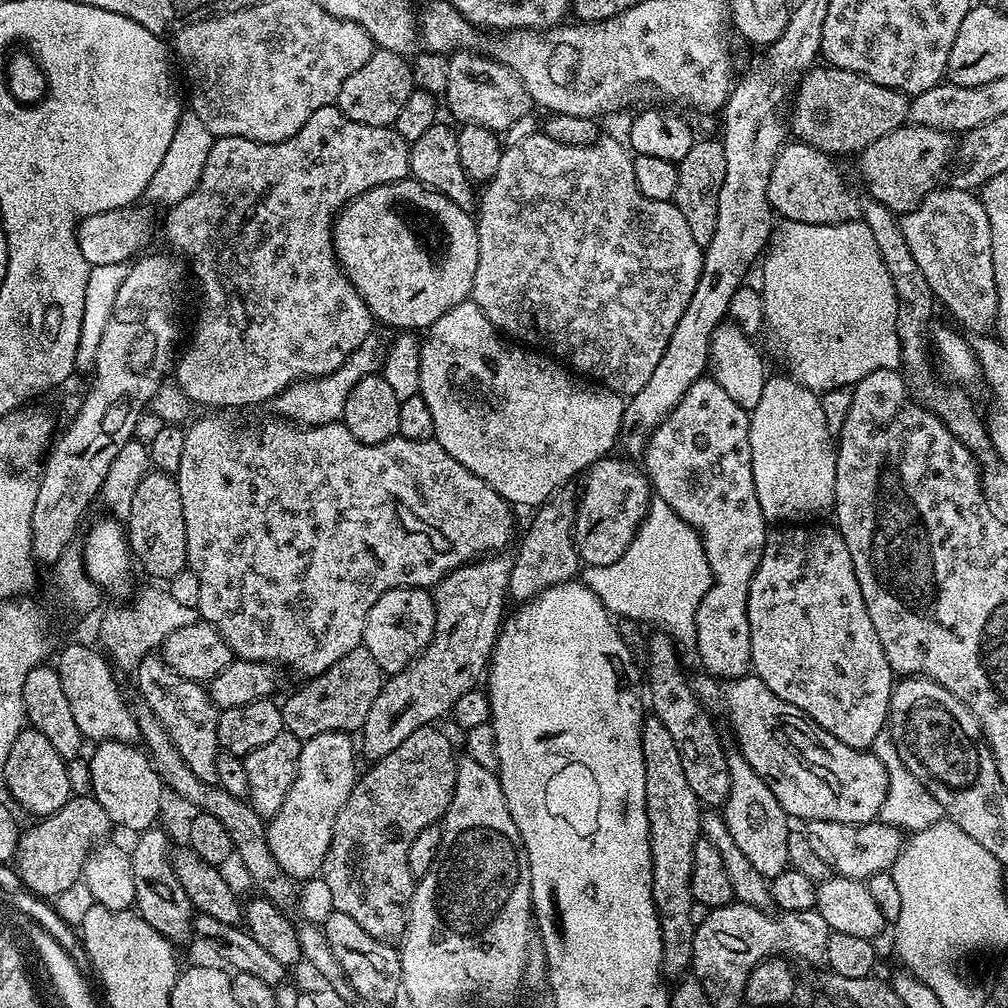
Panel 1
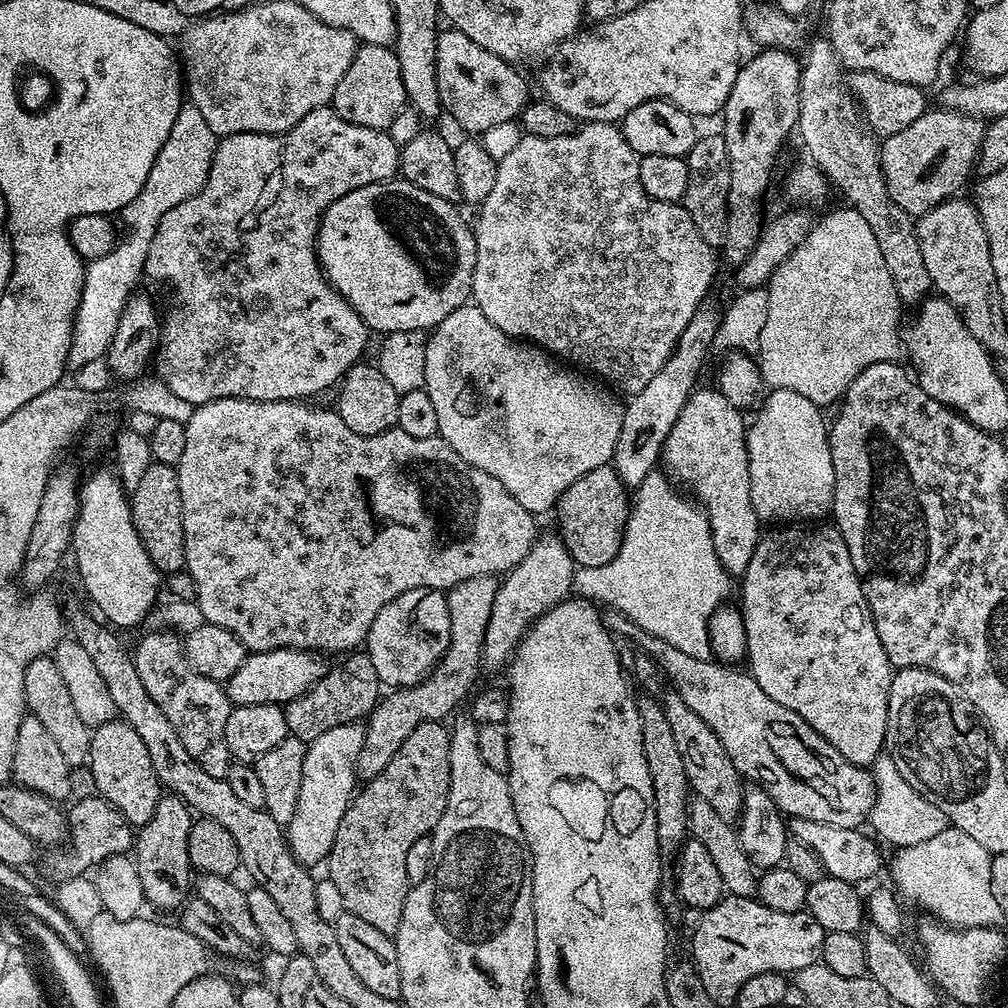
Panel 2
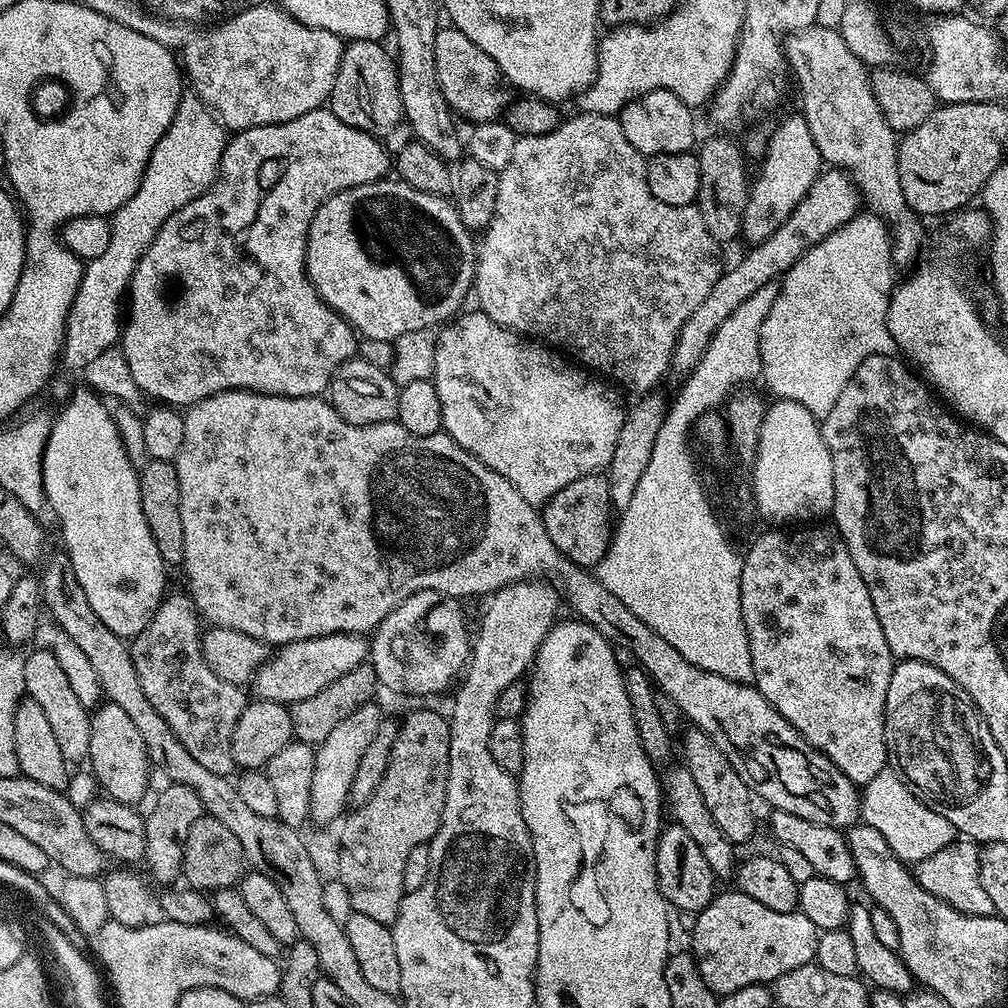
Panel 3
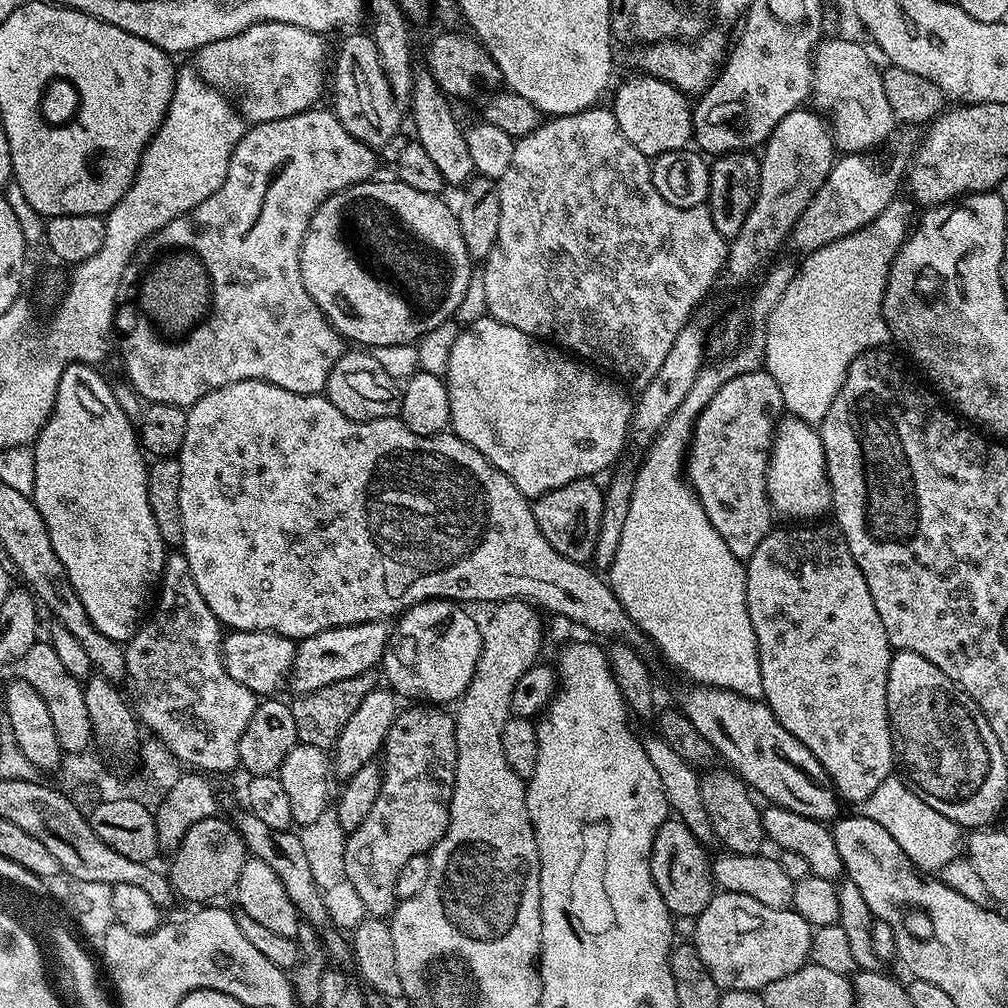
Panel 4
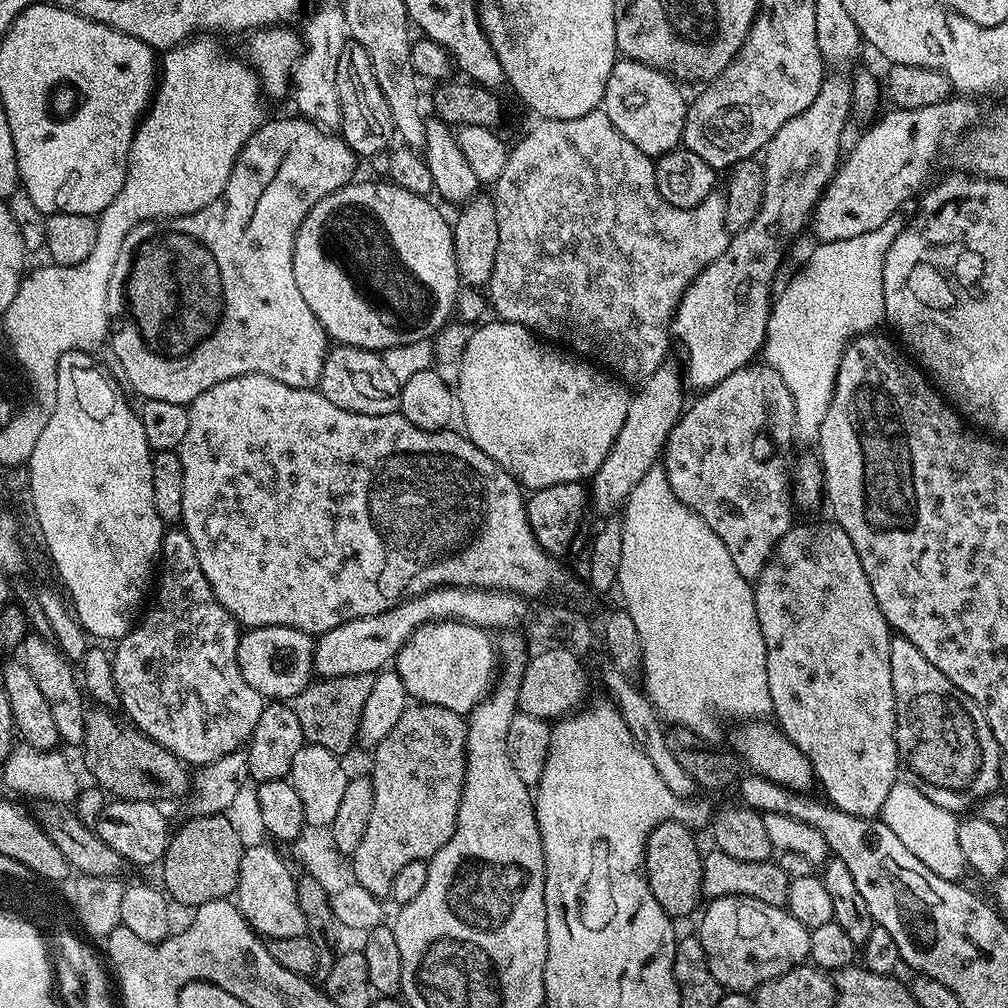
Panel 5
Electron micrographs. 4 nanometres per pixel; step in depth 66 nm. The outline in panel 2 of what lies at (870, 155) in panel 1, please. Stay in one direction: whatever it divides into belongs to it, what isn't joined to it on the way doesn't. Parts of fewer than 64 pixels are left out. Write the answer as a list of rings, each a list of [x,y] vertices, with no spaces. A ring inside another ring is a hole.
[[[929,110],[898,134],[883,137],[880,144],[880,169],[888,183],[890,196],[906,214],[924,216],[940,203],[959,197],[980,159],[985,121],[961,112]]]

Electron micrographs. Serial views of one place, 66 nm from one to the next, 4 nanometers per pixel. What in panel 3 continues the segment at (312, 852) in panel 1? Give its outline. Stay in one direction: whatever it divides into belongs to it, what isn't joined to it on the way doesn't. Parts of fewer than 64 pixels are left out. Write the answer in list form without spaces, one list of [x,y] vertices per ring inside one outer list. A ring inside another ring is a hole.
[[[369,702],[358,706],[350,718],[338,722],[334,731],[316,748],[316,761],[314,762],[314,782],[310,786],[310,802],[308,811],[313,821],[332,822],[337,819],[343,808],[349,807],[348,795],[350,782],[354,782],[354,774],[358,771],[358,762],[362,762],[362,754],[370,750],[370,744],[378,734],[382,723],[380,708],[376,702]]]

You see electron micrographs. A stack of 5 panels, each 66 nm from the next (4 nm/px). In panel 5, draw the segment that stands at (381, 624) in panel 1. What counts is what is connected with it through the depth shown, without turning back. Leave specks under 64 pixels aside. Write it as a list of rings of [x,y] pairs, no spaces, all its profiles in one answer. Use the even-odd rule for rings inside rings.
[[[432,620],[424,624],[398,650],[394,661],[394,670],[402,678],[409,697],[421,704],[437,704],[446,710],[454,710],[459,716],[468,713],[484,701],[498,672],[498,648],[487,631],[475,628],[472,624],[463,624],[461,620]]]

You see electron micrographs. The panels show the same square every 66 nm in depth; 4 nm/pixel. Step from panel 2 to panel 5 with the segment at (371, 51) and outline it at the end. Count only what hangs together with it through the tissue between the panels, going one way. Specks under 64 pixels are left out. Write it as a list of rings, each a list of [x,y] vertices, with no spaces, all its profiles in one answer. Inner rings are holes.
[[[350,42],[342,50],[342,58],[338,58],[336,81],[340,103],[339,131],[342,139],[360,158],[369,158],[385,151],[393,143],[391,140],[394,140],[390,106],[386,106],[386,98],[382,98],[382,90],[378,90],[378,78],[374,78],[370,57],[366,55],[366,50],[362,50],[362,46]]]

